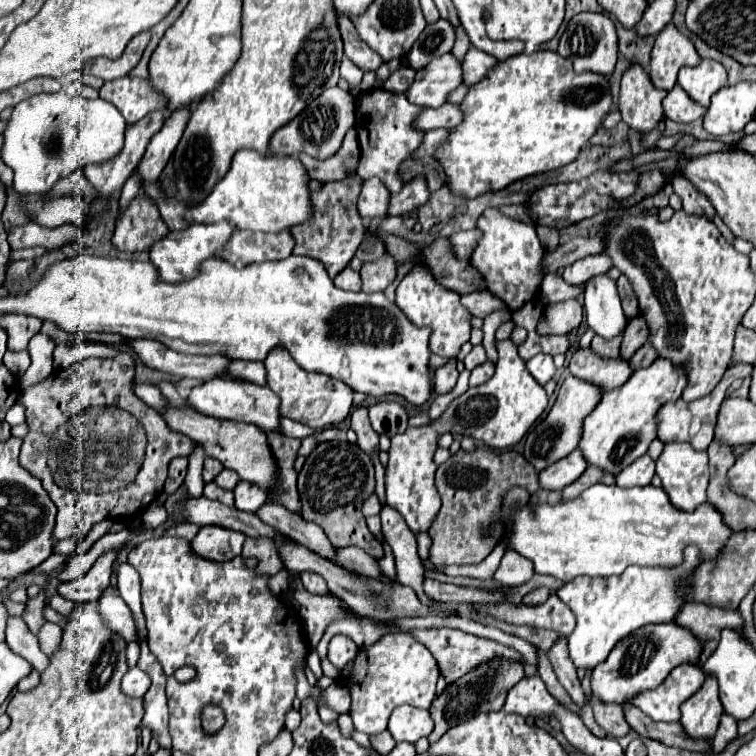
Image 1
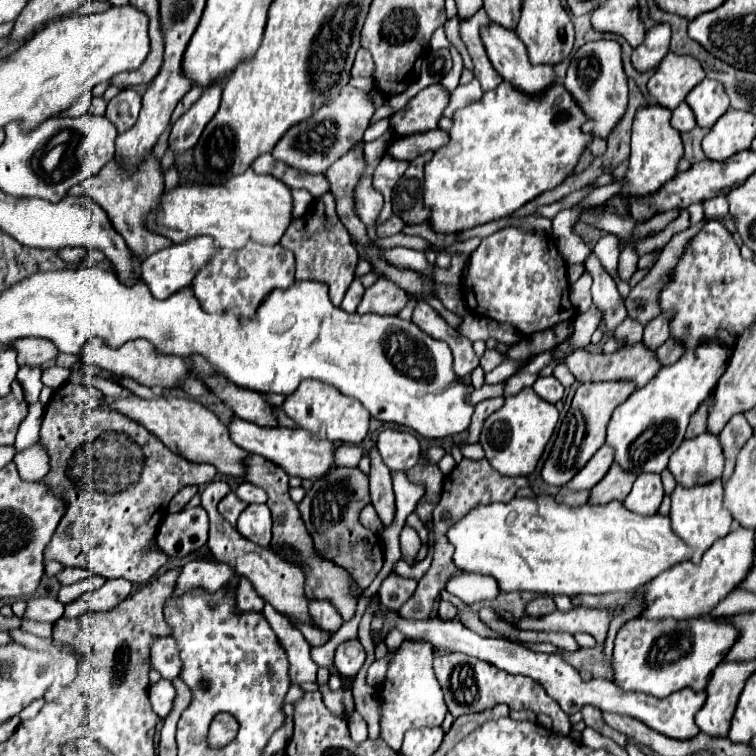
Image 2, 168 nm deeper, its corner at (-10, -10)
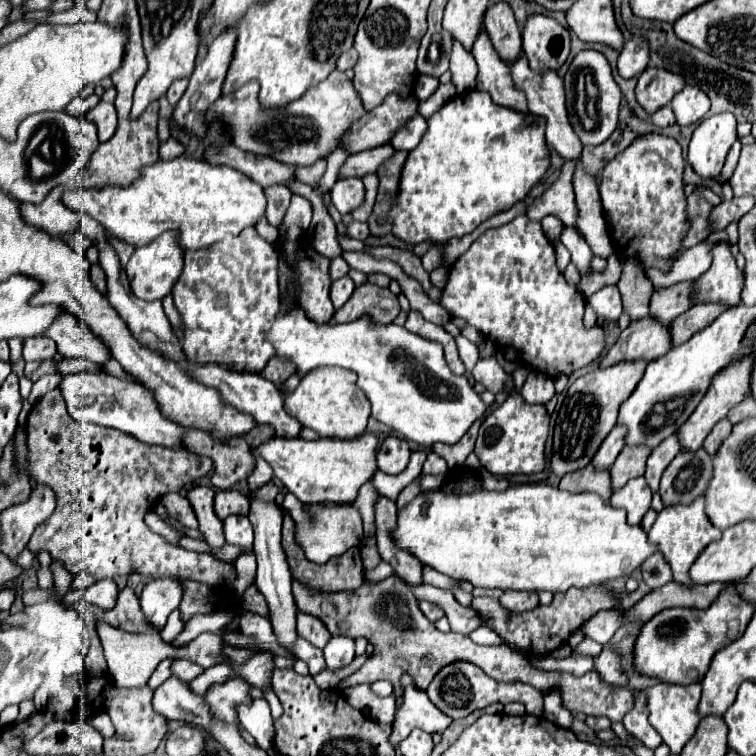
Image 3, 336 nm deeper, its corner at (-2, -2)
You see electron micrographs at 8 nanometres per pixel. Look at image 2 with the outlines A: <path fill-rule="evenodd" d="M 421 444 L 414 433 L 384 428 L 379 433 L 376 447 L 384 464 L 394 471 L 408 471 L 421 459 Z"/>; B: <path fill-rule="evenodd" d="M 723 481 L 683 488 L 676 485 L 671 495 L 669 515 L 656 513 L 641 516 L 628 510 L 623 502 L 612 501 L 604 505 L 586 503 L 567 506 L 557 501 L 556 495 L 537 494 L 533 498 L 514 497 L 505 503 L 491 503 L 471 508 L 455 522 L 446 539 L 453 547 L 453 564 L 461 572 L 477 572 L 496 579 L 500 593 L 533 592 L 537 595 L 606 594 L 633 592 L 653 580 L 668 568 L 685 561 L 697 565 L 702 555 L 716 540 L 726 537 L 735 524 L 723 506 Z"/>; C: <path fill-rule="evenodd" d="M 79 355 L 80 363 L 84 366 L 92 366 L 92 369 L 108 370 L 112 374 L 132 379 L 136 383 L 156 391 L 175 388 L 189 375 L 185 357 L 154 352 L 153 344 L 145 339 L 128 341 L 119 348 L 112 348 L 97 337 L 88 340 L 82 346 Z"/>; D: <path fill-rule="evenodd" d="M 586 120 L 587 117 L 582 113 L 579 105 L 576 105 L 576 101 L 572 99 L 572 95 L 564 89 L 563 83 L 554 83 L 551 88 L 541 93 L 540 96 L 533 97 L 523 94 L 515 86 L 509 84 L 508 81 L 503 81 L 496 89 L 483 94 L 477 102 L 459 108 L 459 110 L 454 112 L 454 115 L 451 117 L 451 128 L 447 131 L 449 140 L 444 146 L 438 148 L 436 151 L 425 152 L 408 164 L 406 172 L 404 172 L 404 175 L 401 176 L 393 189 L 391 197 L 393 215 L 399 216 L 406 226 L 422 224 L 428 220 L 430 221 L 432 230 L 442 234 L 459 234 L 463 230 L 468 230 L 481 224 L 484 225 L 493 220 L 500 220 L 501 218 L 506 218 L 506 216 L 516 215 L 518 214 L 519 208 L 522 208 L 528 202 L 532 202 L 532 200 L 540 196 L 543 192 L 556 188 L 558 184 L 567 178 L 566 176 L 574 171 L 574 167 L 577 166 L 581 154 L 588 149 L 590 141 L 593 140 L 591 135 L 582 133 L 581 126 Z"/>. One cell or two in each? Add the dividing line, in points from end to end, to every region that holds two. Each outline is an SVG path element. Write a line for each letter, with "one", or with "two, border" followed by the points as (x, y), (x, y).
A: one
B: two, border (669, 515), (671, 529), (691, 550), (689, 559)
C: one
D: two, border (433, 151), (432, 156), (424, 164), (423, 168), (422, 203), (428, 211), (427, 219)

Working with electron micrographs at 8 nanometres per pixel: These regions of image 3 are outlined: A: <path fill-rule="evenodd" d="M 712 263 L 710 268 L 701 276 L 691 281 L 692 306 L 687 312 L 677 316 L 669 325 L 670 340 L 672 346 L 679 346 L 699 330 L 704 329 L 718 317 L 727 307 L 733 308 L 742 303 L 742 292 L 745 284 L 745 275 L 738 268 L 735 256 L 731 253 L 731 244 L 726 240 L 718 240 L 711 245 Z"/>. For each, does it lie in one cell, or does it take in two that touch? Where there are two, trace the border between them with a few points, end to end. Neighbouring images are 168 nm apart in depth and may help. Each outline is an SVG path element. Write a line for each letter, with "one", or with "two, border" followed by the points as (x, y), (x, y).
A: two, border (692, 305), (700, 301), (709, 301), (727, 306)

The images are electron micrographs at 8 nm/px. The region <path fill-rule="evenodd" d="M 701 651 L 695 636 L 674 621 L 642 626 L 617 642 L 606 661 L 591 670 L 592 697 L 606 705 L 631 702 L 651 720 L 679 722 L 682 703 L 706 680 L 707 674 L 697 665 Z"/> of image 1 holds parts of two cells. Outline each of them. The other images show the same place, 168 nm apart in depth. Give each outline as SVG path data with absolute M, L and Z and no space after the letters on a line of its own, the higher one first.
M674 621L642 626L617 642L606 661L591 670L592 697L606 705L629 703L638 694L658 688L676 666L685 662L697 664L701 651L695 636Z
M685 662L673 668L658 688L642 692L630 702L651 720L679 722L682 703L701 688L706 676L702 667Z

